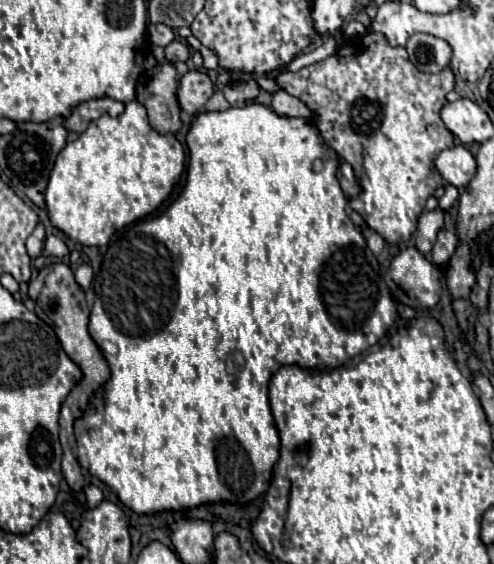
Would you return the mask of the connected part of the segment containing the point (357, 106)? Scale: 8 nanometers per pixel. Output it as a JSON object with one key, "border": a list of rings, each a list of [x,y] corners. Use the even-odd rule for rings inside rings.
{"border":[[[364,34],[348,40],[334,56],[306,66],[298,72],[282,72],[276,76],[282,90],[302,100],[312,112],[314,122],[328,148],[336,150],[348,164],[352,164],[360,194],[348,198],[350,206],[364,218],[364,222],[376,230],[386,242],[398,244],[410,240],[416,230],[416,220],[426,206],[428,196],[442,184],[440,174],[434,170],[434,158],[438,152],[454,146],[454,136],[440,120],[440,108],[446,104],[446,92],[454,88],[452,70],[444,68],[438,74],[426,74],[416,70],[408,60],[404,48],[392,48],[380,34]]]}

